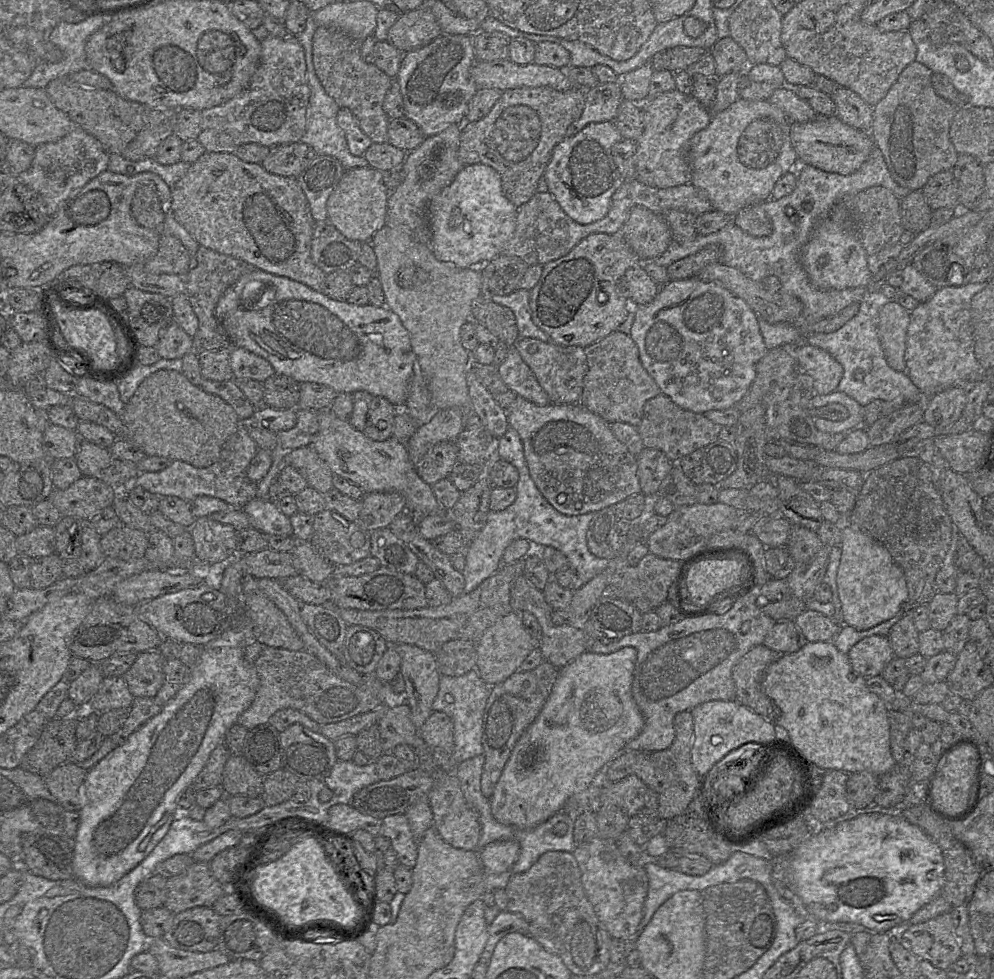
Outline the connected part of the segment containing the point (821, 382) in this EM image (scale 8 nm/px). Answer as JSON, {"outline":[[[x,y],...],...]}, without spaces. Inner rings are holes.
{"outline":[[[805,345],[794,348],[795,358],[812,377],[815,394],[826,395],[837,390],[843,377],[843,366],[827,351]]]}

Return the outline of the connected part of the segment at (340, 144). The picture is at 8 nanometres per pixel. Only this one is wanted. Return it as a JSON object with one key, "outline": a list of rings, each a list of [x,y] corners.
{"outline":[[[311,13],[306,21],[304,31],[297,36],[297,40],[304,49],[307,81],[310,89],[309,103],[306,109],[305,133],[301,137],[300,142],[310,145],[317,155],[335,157],[342,164],[345,171],[353,168],[370,167],[364,156],[355,156],[349,151],[345,134],[337,124],[337,114],[340,107],[335,100],[327,94],[315,72],[312,40],[316,28],[317,24],[314,20],[313,13]]]}

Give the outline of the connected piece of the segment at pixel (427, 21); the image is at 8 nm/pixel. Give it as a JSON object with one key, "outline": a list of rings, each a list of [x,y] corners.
{"outline":[[[427,7],[401,13],[391,26],[387,42],[402,53],[420,49],[442,34],[433,14]]]}

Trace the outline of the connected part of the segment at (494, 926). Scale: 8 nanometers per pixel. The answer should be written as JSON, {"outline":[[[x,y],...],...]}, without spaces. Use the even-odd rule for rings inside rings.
{"outline":[[[501,911],[489,925],[489,937],[480,963],[489,963],[498,942],[510,933],[530,935],[529,924],[521,914]]]}

